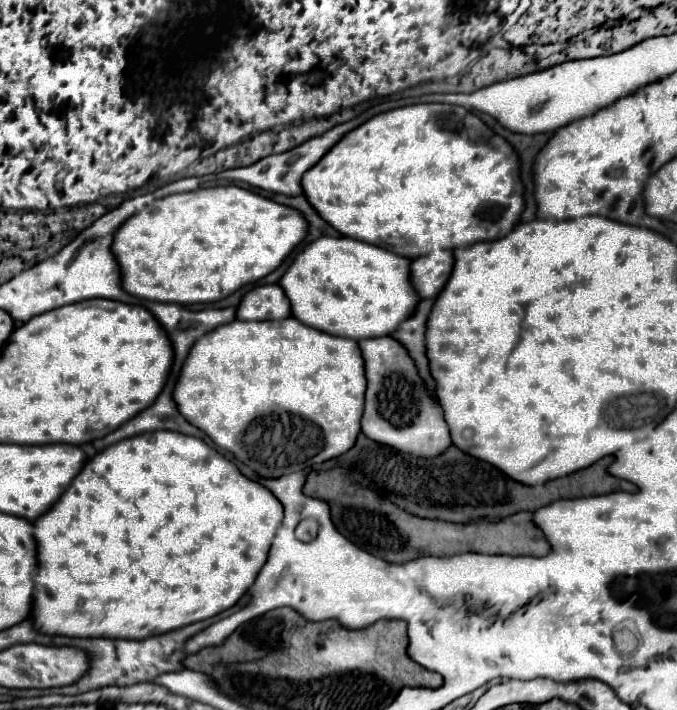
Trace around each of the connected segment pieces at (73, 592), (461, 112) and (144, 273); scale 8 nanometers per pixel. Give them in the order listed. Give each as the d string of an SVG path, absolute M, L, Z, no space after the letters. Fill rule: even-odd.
M156 430L120 440L108 446L106 450L98 452L92 460L88 460L80 476L76 476L76 480L72 480L72 484L64 490L64 496L60 496L60 500L56 500L56 504L44 516L34 520L38 570L34 576L34 594L32 594L34 600L30 618L36 624L36 628L40 628L40 632L48 636L68 636L68 638L92 638L92 636L144 638L152 634L164 634L168 630L200 622L204 618L212 618L232 608L254 584L256 574L260 572L260 568L268 558L268 550L280 522L282 522L282 506L270 494L270 490L266 492L266 488L260 486L258 482L244 478L232 462L228 462L218 452L208 448L200 438L170 430Z
M414 104L404 108L394 108L382 114L372 116L358 128L350 130L346 136L342 136L328 152L322 156L322 160L312 166L300 180L306 200L312 204L312 208L320 214L322 220L326 220L334 230L338 230L344 236L370 242L374 246L384 246L388 252L394 252L398 256L404 256L408 260L414 260L416 256L426 256L432 250L454 250L460 246L472 246L476 242L490 242L504 238L516 224L524 210L524 198L522 198L522 182L518 172L518 156L514 148L500 136L496 136L478 116L470 114L462 106L450 106L450 104Z
M216 186L186 194L170 194L144 206L116 230L112 254L120 266L120 284L128 294L142 300L182 306L210 304L276 270L292 248L302 242L306 230L308 224L298 210L238 186Z

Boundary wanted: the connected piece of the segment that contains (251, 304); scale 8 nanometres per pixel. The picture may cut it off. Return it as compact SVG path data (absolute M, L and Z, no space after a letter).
M278 284L256 286L246 292L236 308L240 320L276 320L290 316L290 302Z

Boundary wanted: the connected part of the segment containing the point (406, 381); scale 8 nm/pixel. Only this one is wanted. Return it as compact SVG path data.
M394 338L358 340L366 368L366 404L362 416L362 432L376 442L394 446L416 456L436 456L452 446L442 408L430 398L420 382L414 360Z

